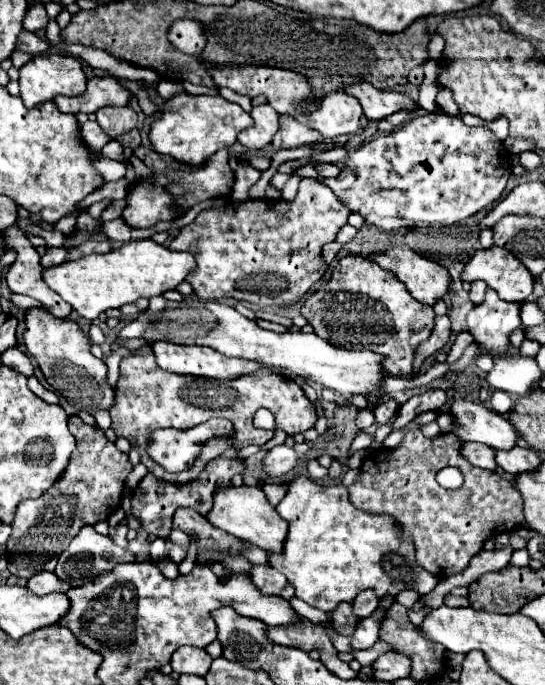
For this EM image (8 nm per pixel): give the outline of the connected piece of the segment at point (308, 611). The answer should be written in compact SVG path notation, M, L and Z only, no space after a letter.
M299 598L295 600L297 600L297 602L291 602L291 600L289 602L292 605L293 609L302 617L317 625L324 625L328 621L327 613L308 605L306 602L302 601Z

